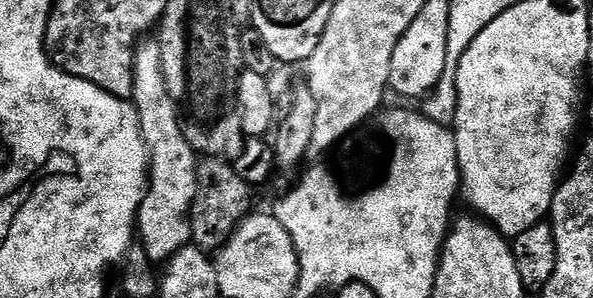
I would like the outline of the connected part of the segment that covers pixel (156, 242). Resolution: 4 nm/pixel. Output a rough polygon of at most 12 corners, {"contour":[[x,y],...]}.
{"contour":[[162,46],[134,49],[148,157],[136,236],[155,265],[191,243],[199,157],[168,94]]}

